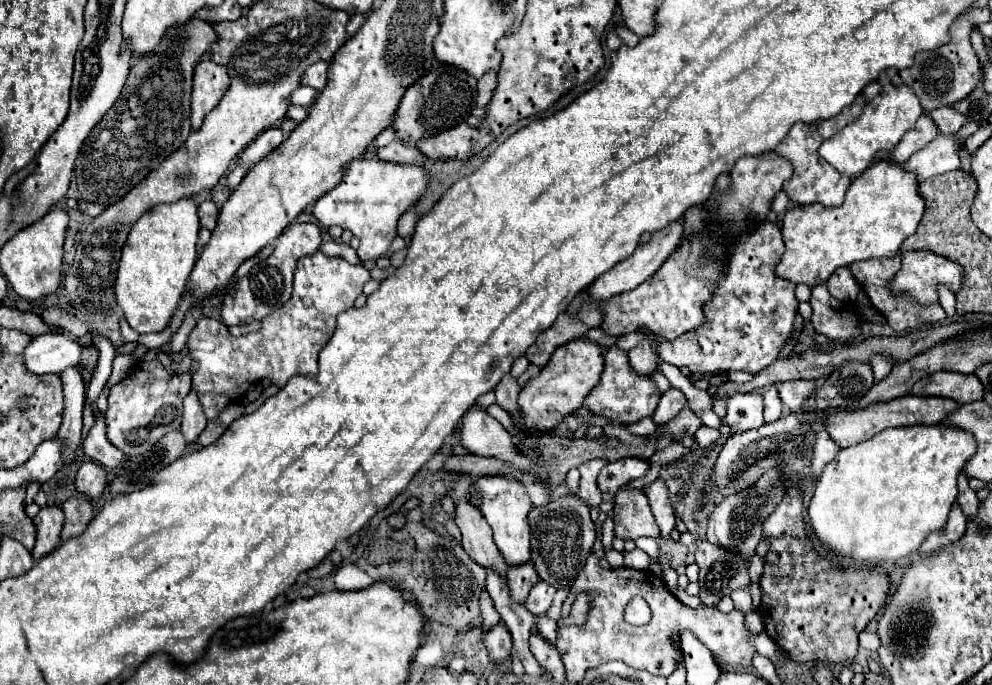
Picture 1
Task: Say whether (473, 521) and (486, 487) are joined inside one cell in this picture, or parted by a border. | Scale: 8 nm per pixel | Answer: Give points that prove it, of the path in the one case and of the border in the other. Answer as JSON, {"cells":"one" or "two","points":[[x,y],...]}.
{"cells":"two","points":[[467,499],[482,511],[484,518],[486,518],[490,528],[493,530],[493,539],[498,550],[501,552],[503,563],[507,565]]}

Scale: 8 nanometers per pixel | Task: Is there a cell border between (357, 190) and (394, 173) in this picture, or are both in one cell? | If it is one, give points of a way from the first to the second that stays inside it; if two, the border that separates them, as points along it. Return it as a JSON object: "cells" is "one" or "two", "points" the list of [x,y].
{"cells":"one","points":[[378,187]]}

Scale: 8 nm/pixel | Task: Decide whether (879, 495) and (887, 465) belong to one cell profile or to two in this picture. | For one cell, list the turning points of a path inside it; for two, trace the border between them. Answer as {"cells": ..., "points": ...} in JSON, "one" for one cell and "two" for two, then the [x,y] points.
{"cells":"one","points":[[879,475]]}

